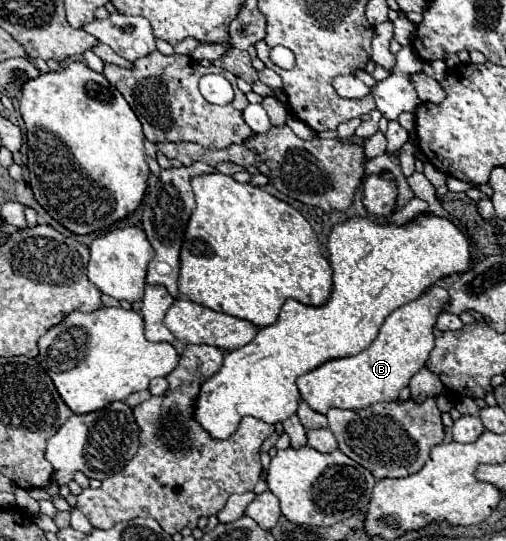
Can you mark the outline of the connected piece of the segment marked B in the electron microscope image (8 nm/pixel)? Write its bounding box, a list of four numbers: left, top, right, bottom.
[296,286,450,414]

